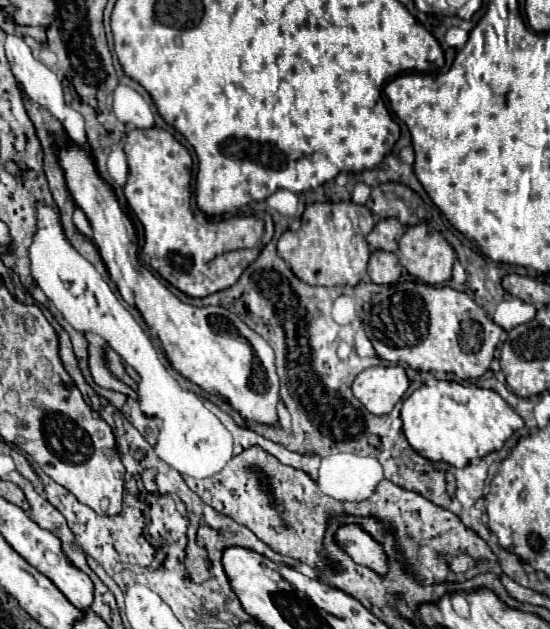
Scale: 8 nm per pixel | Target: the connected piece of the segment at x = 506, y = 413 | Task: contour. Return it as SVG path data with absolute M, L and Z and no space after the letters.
M456 381L422 385L402 403L400 417L404 435L416 453L454 467L464 467L476 457L498 451L516 429L524 427L522 417L496 391Z

